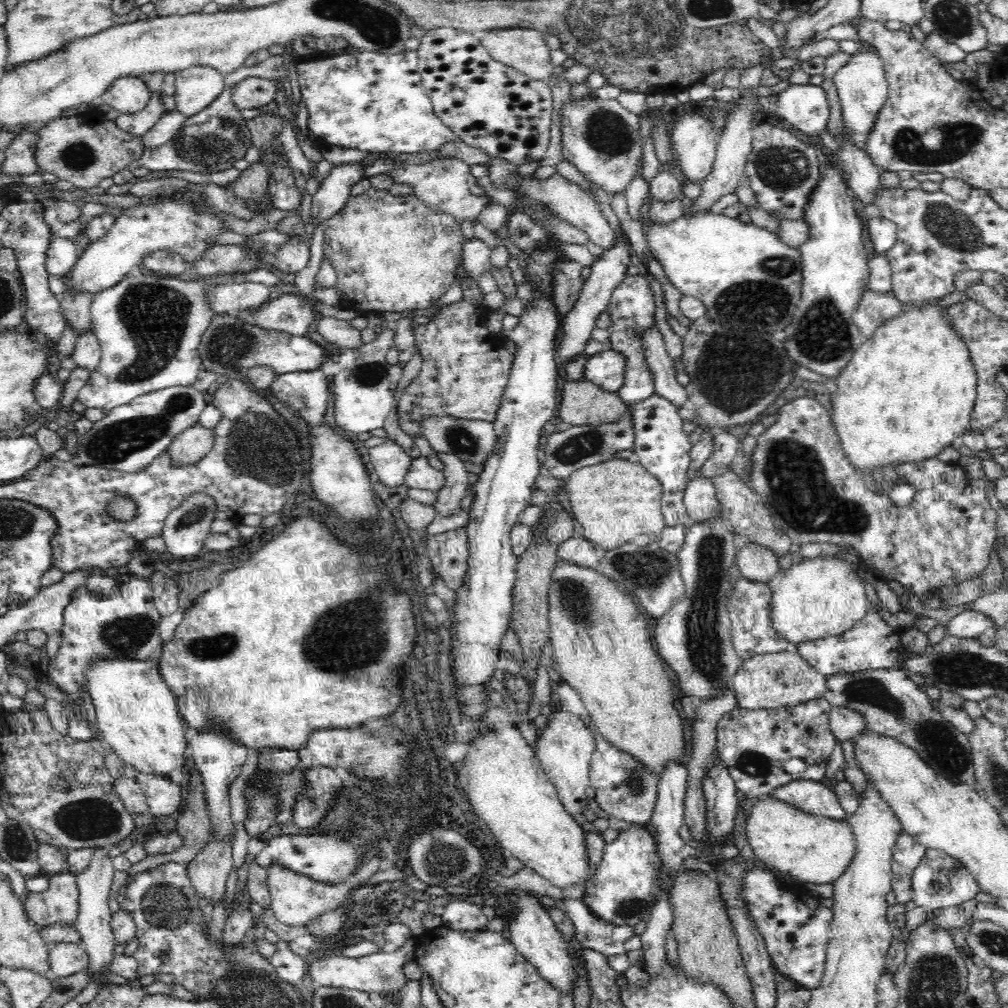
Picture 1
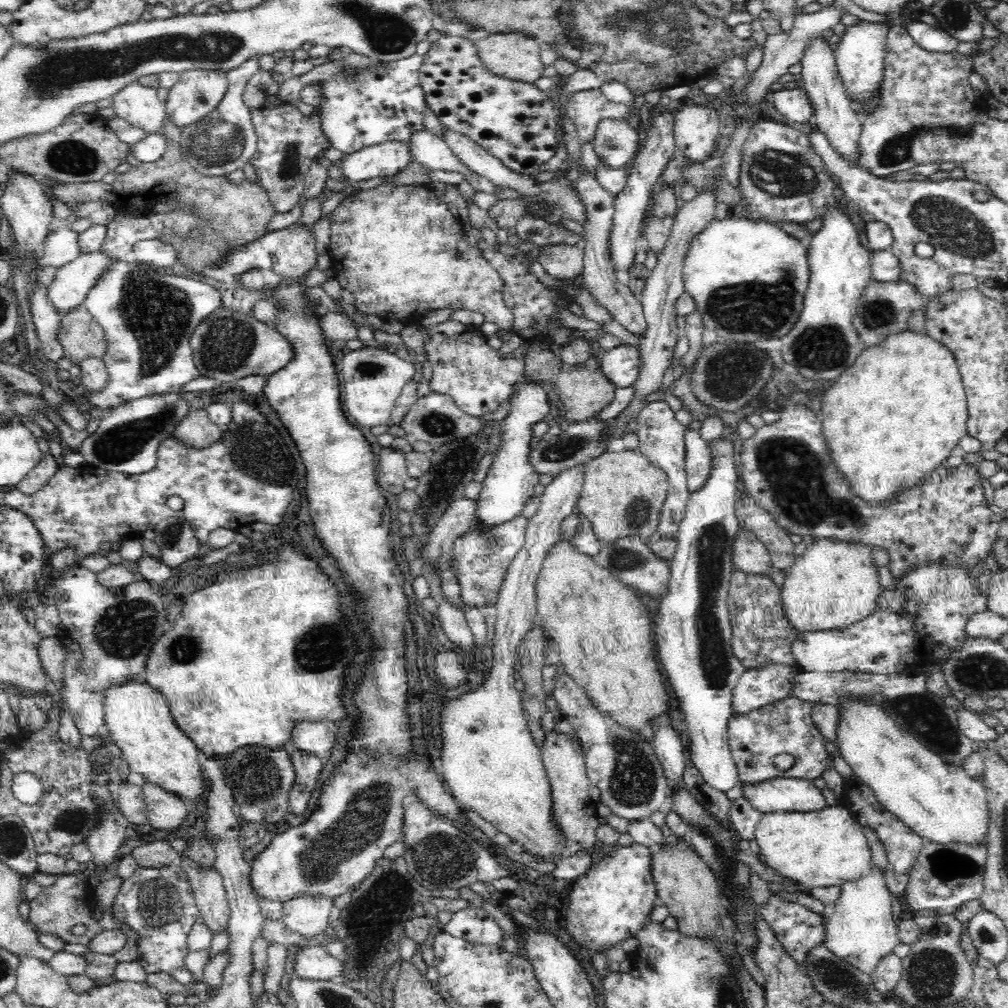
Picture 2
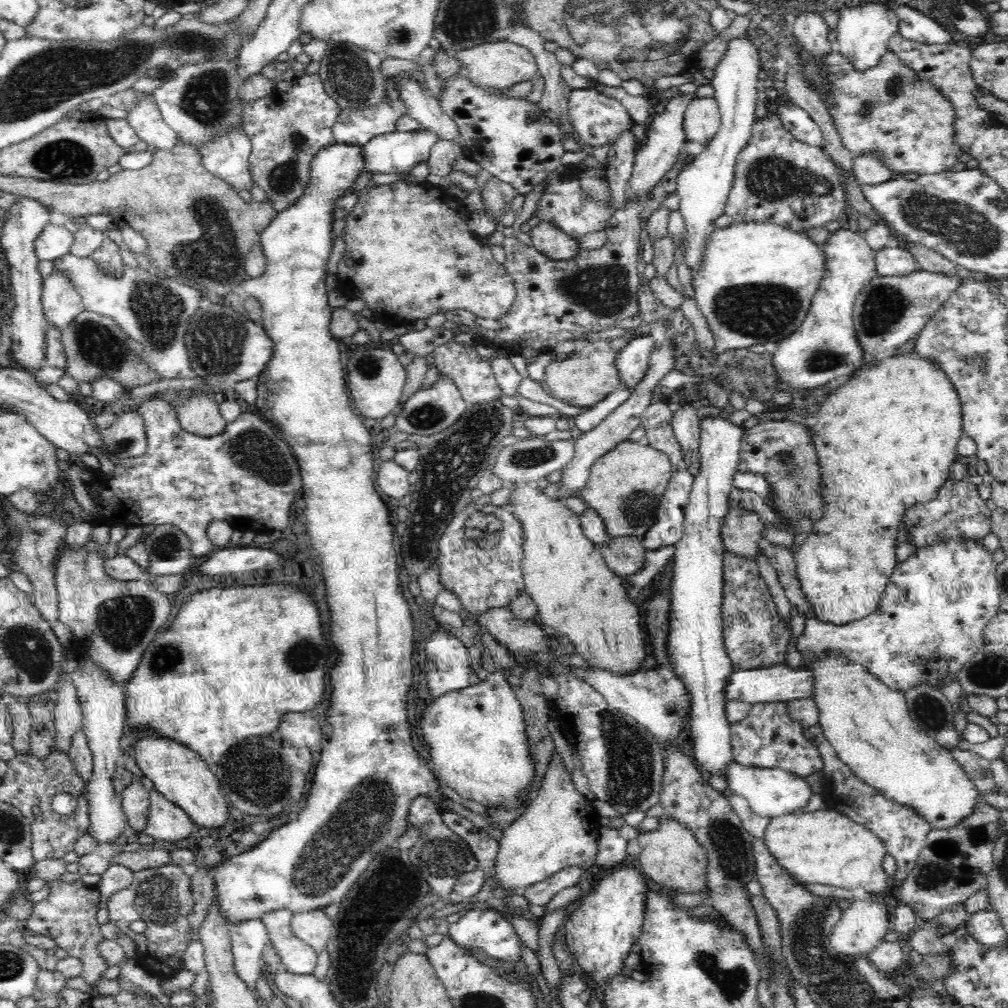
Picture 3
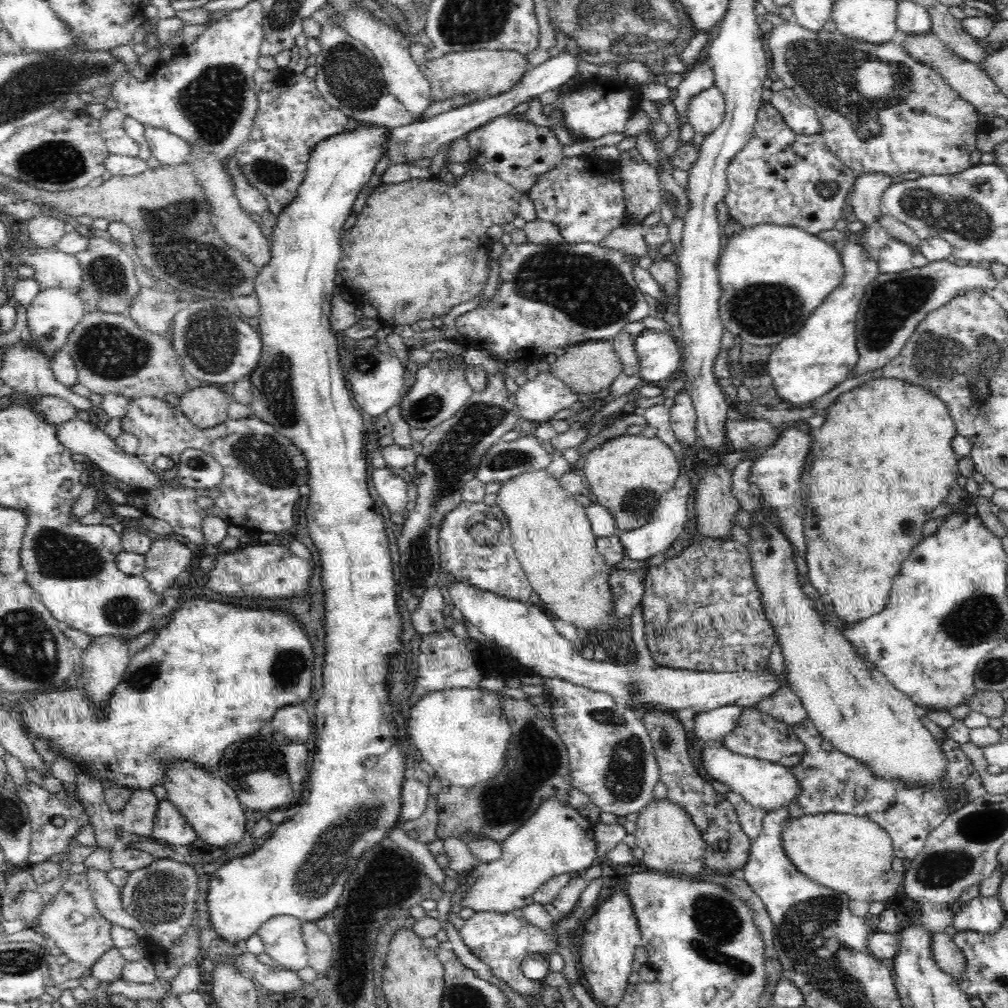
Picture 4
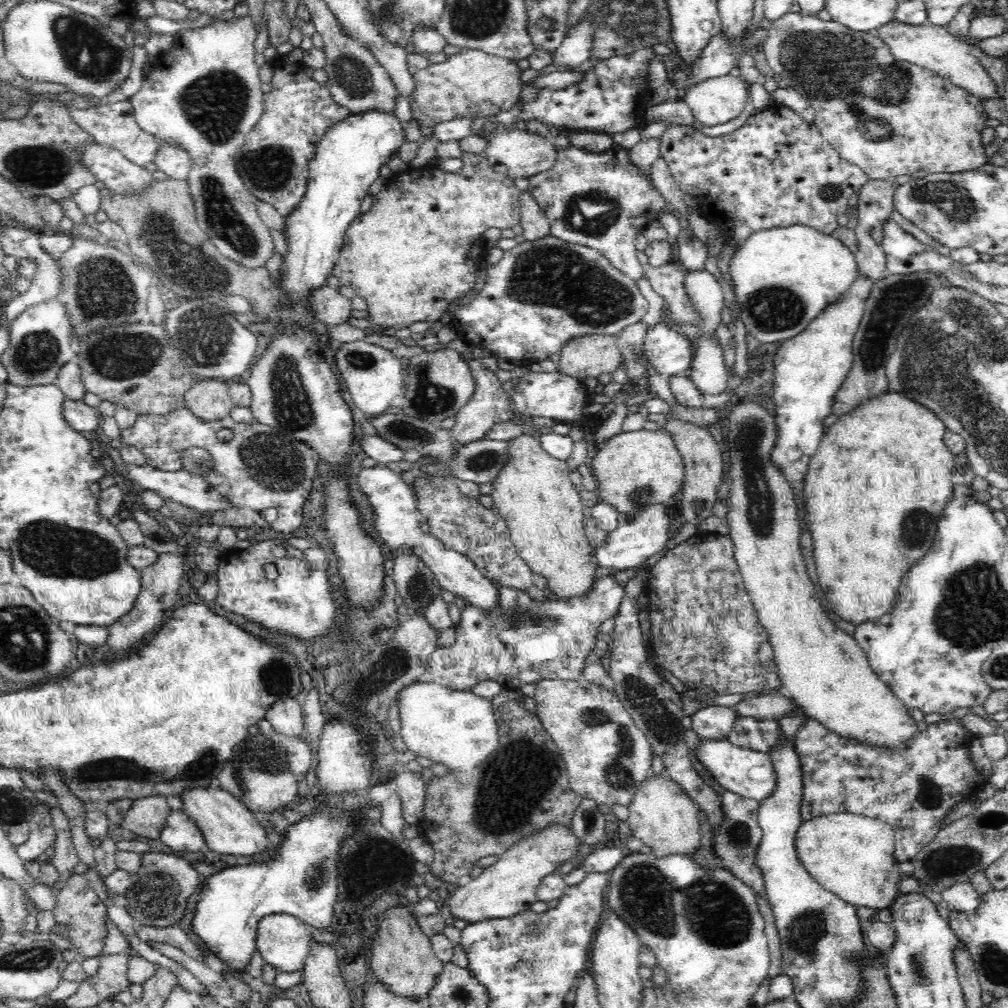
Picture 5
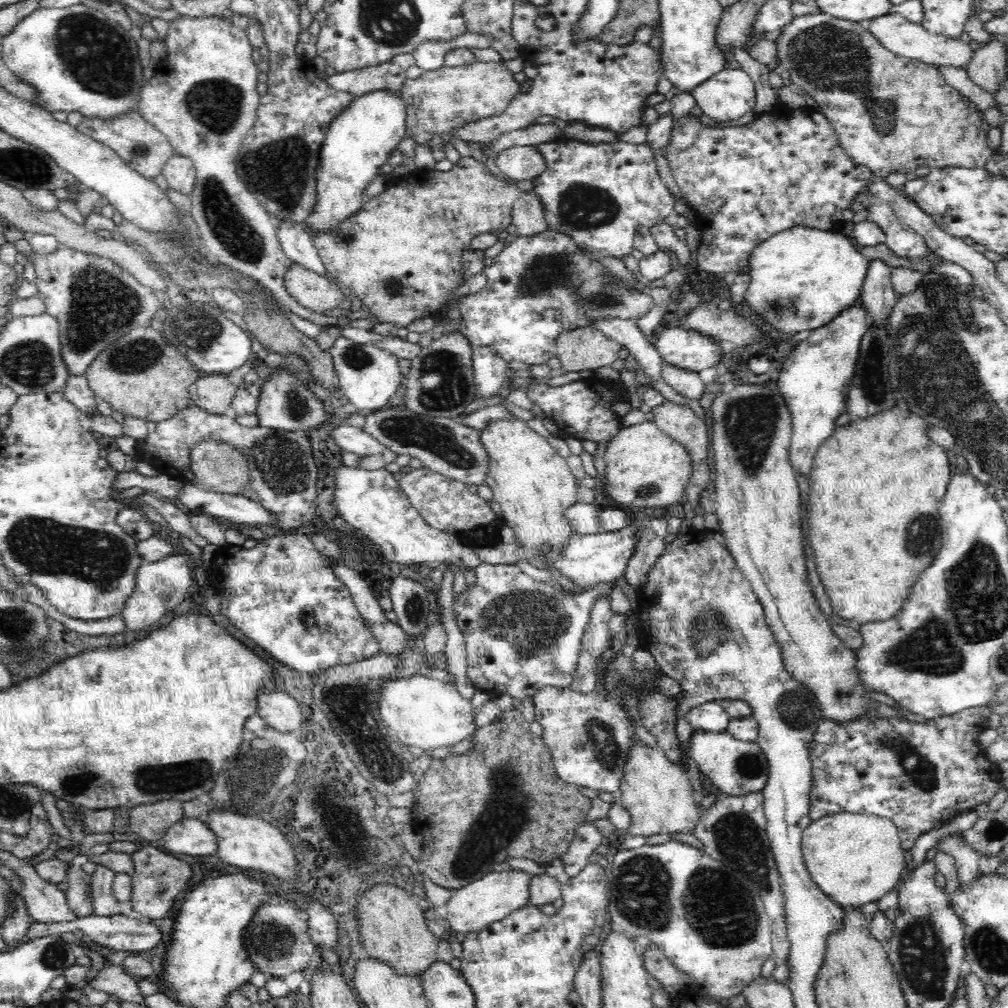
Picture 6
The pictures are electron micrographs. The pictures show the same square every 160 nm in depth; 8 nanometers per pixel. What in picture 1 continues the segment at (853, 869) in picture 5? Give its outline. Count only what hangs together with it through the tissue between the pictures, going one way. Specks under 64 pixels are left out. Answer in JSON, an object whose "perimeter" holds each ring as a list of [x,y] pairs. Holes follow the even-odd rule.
{"perimeter":[[[774,797],[753,802],[745,828],[747,846],[754,851],[756,858],[807,886],[833,884],[846,870],[855,852],[854,835],[847,820],[837,822],[810,815]]]}

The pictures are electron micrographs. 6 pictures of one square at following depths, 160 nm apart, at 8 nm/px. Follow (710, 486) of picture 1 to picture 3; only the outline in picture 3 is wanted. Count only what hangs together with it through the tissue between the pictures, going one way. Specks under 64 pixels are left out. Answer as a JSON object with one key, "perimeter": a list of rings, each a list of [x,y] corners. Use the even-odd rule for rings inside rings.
{"perimeter":[[[688,401],[676,410],[672,418],[674,436],[677,437],[682,447],[683,457],[688,465],[688,470],[694,477],[699,475],[701,458],[699,455],[700,420],[697,409],[688,404]]]}

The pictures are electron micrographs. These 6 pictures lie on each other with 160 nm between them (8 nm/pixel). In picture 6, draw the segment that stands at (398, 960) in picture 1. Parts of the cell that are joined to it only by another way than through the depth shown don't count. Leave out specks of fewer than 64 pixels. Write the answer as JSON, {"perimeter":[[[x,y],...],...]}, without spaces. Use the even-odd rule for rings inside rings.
{"perimeter":[[[269,904],[258,908],[258,912],[250,919],[244,937],[249,959],[255,965],[255,970],[266,973],[269,978],[284,979],[292,972],[306,970],[314,956],[315,946],[308,932],[307,921],[286,904]]]}

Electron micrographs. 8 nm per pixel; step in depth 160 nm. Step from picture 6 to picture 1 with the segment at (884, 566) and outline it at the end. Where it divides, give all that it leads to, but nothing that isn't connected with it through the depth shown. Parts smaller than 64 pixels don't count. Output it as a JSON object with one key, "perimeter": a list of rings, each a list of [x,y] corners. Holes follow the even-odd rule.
{"perimeter":[[[924,302],[924,304],[915,304],[912,310],[904,310],[896,314],[892,318],[887,318],[883,325],[868,338],[854,352],[850,362],[842,369],[837,376],[837,389],[830,395],[832,401],[833,425],[837,429],[838,436],[841,437],[841,447],[845,451],[845,455],[849,457],[853,465],[860,469],[877,469],[884,465],[892,463],[903,463],[904,461],[920,461],[926,460],[927,457],[935,457],[944,450],[946,446],[951,446],[956,438],[960,438],[966,430],[970,429],[970,414],[974,409],[974,404],[978,396],[977,380],[978,372],[976,365],[973,364],[972,355],[970,355],[969,344],[961,334],[958,334],[957,326],[950,328],[946,322],[946,316],[942,316],[940,306],[936,306],[934,302]],[[838,555],[803,558],[797,565],[788,566],[771,585],[771,628],[779,638],[793,642],[795,645],[825,639],[827,636],[844,635],[870,610],[868,594],[866,594],[862,577],[858,576],[851,563]]]}

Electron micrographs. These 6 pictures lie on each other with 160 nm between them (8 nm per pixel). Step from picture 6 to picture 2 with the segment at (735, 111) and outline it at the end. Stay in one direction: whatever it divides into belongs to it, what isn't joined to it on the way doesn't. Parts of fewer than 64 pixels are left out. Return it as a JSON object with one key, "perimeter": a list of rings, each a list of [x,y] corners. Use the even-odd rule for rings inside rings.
{"perimeter":[[[688,100],[676,105],[674,136],[678,153],[684,154],[689,160],[701,162],[712,154],[718,134],[720,134],[720,116],[715,109],[708,107],[708,105],[692,104]]]}

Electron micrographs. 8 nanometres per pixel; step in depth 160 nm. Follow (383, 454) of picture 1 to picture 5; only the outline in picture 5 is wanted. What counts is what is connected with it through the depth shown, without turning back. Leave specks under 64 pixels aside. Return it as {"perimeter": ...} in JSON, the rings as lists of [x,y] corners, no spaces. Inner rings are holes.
{"perimeter":[[[378,465],[371,468],[362,467],[354,480],[358,484],[358,490],[366,495],[372,506],[374,532],[384,544],[390,547],[393,558],[401,547],[408,547],[411,554],[417,554],[417,557],[427,564],[442,588],[456,596],[464,597],[467,600],[466,604],[474,606],[475,610],[481,612],[483,616],[496,614],[500,606],[500,592],[495,583],[486,579],[468,556],[449,550],[429,530],[424,531],[420,527],[420,514],[416,509],[414,491],[408,487],[408,483],[404,482],[400,475],[386,466]]]}

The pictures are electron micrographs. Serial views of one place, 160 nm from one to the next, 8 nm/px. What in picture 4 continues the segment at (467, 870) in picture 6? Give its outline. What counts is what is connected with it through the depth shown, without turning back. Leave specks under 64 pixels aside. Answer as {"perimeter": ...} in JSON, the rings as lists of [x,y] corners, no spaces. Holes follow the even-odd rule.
{"perimeter":[[[505,696],[502,703],[504,715],[512,725],[505,770],[492,783],[474,788],[445,784],[437,797],[439,822],[436,836],[440,840],[444,841],[446,836],[462,838],[462,834],[471,833],[501,843],[518,831],[519,826],[535,814],[546,798],[557,794],[560,801],[568,801],[570,797],[568,752],[554,725],[543,717],[531,698],[514,699]]]}

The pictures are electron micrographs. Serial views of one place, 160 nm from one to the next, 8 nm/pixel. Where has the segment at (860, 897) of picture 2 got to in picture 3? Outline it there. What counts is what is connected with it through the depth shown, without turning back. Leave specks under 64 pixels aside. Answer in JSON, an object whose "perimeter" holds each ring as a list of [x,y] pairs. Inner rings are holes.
{"perimeter":[[[854,900],[848,910],[839,917],[832,934],[829,936],[829,943],[840,953],[853,956],[868,956],[875,948],[881,946],[884,936],[888,934],[888,904],[878,904],[870,900]]]}

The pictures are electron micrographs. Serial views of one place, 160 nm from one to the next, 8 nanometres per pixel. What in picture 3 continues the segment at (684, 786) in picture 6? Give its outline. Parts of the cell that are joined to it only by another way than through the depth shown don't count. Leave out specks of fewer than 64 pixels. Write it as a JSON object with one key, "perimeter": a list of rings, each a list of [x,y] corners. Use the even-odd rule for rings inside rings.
{"perimeter":[[[674,818],[661,820],[656,830],[637,836],[642,851],[637,857],[643,874],[660,882],[666,890],[676,890],[676,894],[694,894],[706,888],[707,852],[698,842],[694,833]]]}

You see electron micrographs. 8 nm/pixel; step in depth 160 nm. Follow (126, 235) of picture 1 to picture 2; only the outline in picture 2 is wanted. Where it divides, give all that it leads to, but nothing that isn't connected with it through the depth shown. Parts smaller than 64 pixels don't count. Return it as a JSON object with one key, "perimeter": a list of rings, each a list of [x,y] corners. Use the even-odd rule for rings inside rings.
{"perimeter":[[[102,250],[82,252],[73,262],[56,270],[56,278],[48,283],[50,302],[62,316],[82,305],[92,288],[96,287],[119,261]]]}

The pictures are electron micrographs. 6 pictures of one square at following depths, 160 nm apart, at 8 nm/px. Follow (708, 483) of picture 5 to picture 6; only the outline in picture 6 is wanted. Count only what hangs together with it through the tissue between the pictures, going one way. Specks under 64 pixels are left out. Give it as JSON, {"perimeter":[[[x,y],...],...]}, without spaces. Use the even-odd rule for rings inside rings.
{"perimeter":[[[664,400],[660,406],[656,406],[652,411],[654,414],[653,421],[660,427],[660,430],[664,431],[668,436],[675,438],[676,441],[680,441],[682,446],[686,448],[686,451],[690,453],[690,459],[692,459],[692,476],[687,484],[685,493],[688,497],[688,501],[695,510],[696,515],[703,514],[700,508],[700,493],[706,489],[707,484],[710,482],[710,464],[708,458],[711,456],[710,439],[708,426],[700,416],[696,416],[693,408],[690,406],[677,406],[668,400]]]}

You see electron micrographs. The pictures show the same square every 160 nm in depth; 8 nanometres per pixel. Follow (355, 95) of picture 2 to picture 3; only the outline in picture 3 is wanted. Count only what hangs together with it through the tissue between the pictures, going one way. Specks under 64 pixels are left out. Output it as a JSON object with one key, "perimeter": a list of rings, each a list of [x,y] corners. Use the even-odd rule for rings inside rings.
{"perimeter":[[[396,74],[394,77],[386,78],[386,87],[388,87],[388,96],[382,104],[372,104],[372,106],[362,106],[356,110],[342,108],[339,110],[338,120],[332,126],[332,132],[336,143],[347,146],[363,147],[367,142],[380,135],[394,132],[396,128],[396,120],[402,115],[410,115],[408,113],[408,105],[402,99],[402,91],[400,91],[400,76]]]}

